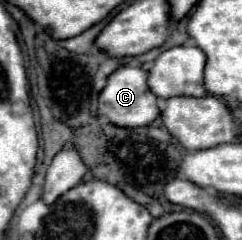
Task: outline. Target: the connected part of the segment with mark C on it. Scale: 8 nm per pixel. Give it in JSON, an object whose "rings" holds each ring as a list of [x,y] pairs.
{"rings":[[[135,66],[117,68],[107,78],[107,84],[99,94],[99,114],[107,116],[111,124],[123,126],[123,128],[149,126],[159,116],[159,108],[157,108],[157,96],[151,94],[147,86],[147,72]]]}

